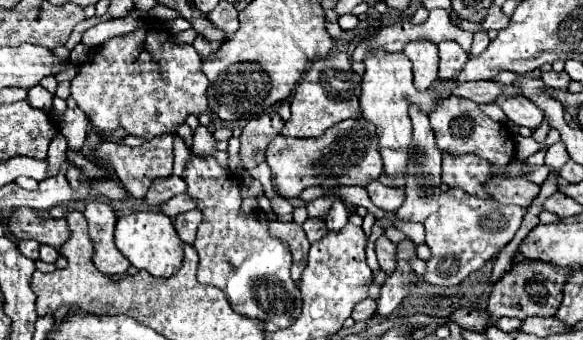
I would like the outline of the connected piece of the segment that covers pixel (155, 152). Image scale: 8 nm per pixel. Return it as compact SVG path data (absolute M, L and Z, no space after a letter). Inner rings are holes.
M166 133L166 135L158 135L150 141L146 141L140 147L128 147L128 145L116 145L116 143L98 143L96 155L102 159L102 163L106 163L106 167L118 177L118 181L126 187L126 191L132 197L144 199L144 195L154 179L172 175L172 161L174 161L172 145L174 145L174 135Z

